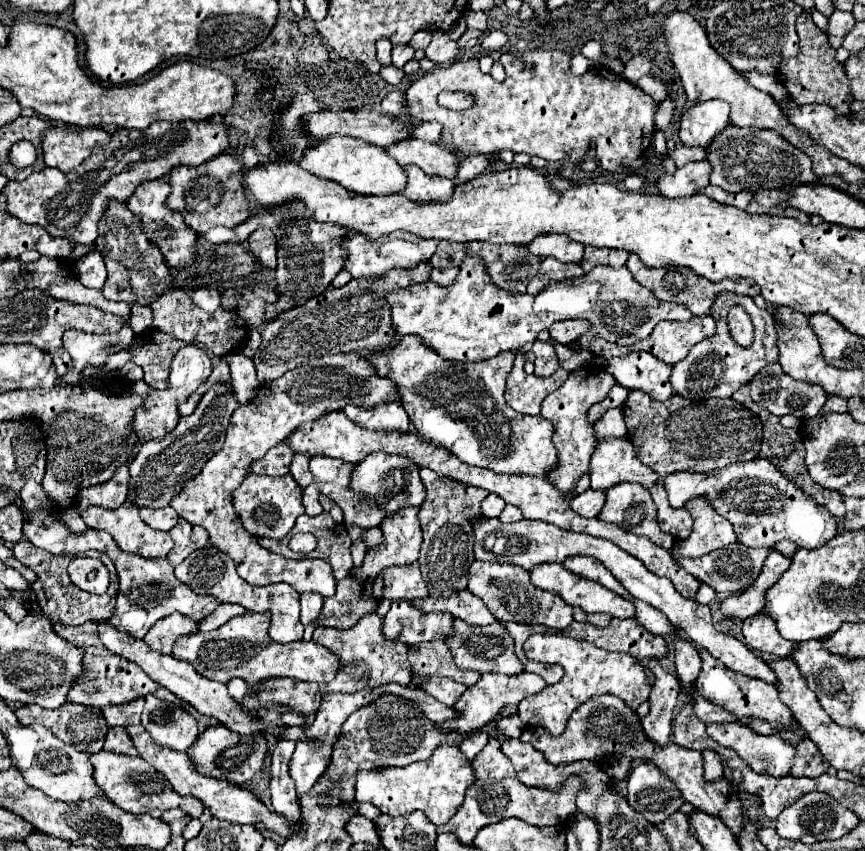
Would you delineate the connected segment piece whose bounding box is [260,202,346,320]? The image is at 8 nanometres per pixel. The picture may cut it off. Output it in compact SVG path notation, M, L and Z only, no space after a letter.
M290 202L290 204L284 204L276 210L272 210L270 214L262 212L260 216L272 216L274 224L272 224L272 232L278 240L278 266L276 266L276 296L278 300L274 304L266 304L266 312L264 312L264 320L272 320L276 318L278 314L282 312L288 312L290 308L296 308L296 306L302 306L306 304L310 298L316 298L320 296L328 286L330 282L334 280L334 276L342 270L342 264L344 264L344 258L346 258L346 252L340 248L340 240L346 236L346 228L340 228L336 224L322 224L322 222L316 222L310 212L304 208L304 204L300 202Z

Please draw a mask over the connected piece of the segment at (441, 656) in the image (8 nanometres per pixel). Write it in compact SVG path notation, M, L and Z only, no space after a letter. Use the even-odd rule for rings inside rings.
M430 640L408 646L408 662L412 676L420 680L426 680L430 676L446 676L454 682L472 686L480 678L478 672L458 670L442 640Z

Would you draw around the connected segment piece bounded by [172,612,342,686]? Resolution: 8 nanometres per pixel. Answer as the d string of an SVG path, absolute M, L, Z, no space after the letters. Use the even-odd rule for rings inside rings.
M248 612L244 616L236 616L222 624L216 630L210 632L196 632L194 636L180 636L174 642L172 656L184 662L190 662L200 676L226 682L232 678L242 678L248 682L248 686L258 684L264 678L276 678L276 676L288 676L304 682L330 682L334 674L340 672L338 656L334 656L328 648L322 648L320 644L296 640L281 644L272 642L268 636L270 618L266 614Z

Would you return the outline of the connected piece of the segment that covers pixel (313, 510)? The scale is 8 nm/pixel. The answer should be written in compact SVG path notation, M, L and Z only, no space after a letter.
M314 484L306 486L304 488L304 508L306 508L306 514L308 516L318 516L322 512L322 506L318 502L318 488Z

